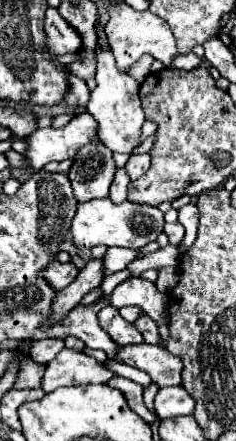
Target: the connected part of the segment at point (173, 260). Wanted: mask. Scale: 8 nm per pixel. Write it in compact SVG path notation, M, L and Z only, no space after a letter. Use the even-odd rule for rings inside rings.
M168 245L166 249L158 249L152 255L146 255L146 257L140 257L138 261L132 261L128 265L128 271L130 271L130 277L140 277L140 273L146 269L162 269L168 265L178 265L178 261L180 261L178 247Z

